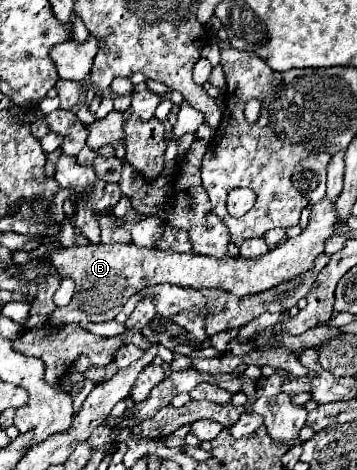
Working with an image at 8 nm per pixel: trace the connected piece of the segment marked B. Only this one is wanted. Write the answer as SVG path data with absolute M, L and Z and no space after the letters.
M321 200L311 206L311 218L307 228L295 236L287 238L283 244L275 246L259 258L213 258L201 256L195 252L177 254L163 252L157 248L139 248L135 244L89 244L89 246L71 246L71 248L53 248L47 256L55 264L61 276L75 280L75 294L65 308L57 308L49 322L57 326L81 324L81 322L109 322L129 300L131 294L145 286L153 284L177 284L189 288L219 288L235 296L247 296L255 292L269 290L281 282L297 278L299 274L313 268L313 260L323 252L325 240L333 234L337 226L335 204Z

